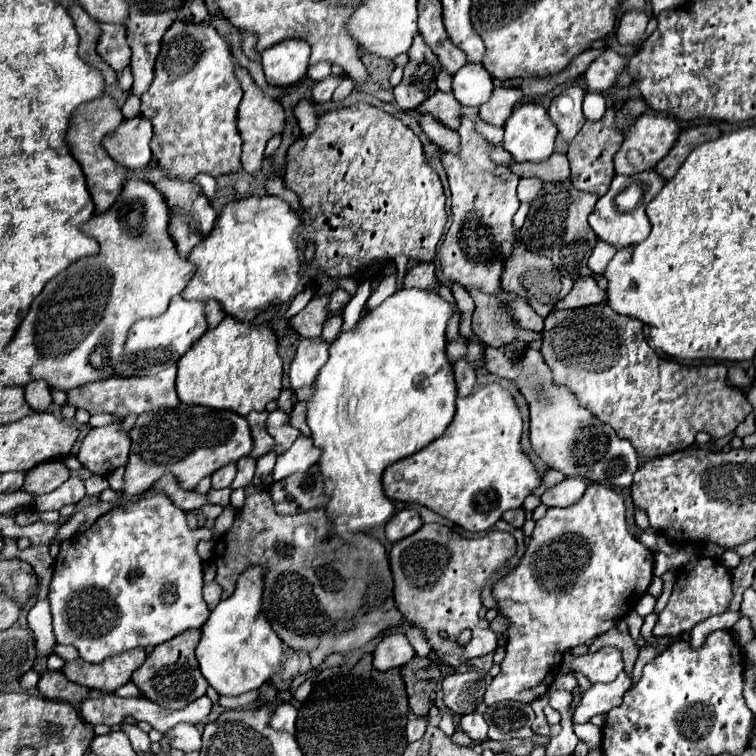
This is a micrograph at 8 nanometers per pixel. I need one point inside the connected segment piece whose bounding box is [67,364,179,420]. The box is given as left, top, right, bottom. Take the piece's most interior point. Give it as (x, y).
(118, 396)

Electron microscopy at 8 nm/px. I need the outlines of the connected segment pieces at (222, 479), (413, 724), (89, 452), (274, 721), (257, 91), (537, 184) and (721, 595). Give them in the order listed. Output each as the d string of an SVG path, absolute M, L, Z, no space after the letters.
M229 464L229 466L225 466L225 468L219 468L219 470L211 476L211 478L213 478L213 488L227 488L227 486L231 486L235 474L237 474L235 464Z
M415 718L415 720L411 720L411 722L407 724L407 742L419 740L419 738L423 736L423 732L425 732L425 726L427 726L425 718Z
M111 424L105 428L93 428L81 442L77 460L91 474L109 476L119 466L127 464L129 456L129 436L121 432L121 424Z
M283 702L273 718L271 718L271 728L273 730L283 730L283 732L289 732L289 734L295 734L295 720L297 720L297 710L291 702Z
M237 66L237 78L241 82L241 88L243 88L243 100L241 100L241 110L237 114L237 128L239 128L239 134L243 138L243 156L241 156L241 162L243 162L243 168L245 172L249 174L257 174L261 170L261 162L263 162L263 152L265 152L265 146L269 142L269 138L273 138L275 134L279 134L285 126L285 112L283 112L283 106L265 96L263 90L253 82L251 74Z
M523 178L523 180L519 182L517 196L519 196L521 202L531 204L531 202L537 198L537 194L541 192L541 188L543 188L543 182L541 182L539 178Z
M701 556L679 570L679 578L673 586L673 594L669 598L667 608L659 614L659 620L653 628L653 636L677 636L683 632L691 632L695 624L707 620L713 614L721 614L727 610L729 600L733 598L731 592L731 574L729 570L715 558Z

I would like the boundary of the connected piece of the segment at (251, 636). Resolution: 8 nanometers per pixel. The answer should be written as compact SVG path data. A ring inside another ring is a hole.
M251 568L241 576L237 592L217 604L201 632L197 662L201 674L219 696L241 696L249 690L259 690L283 664L283 644L261 616L261 568Z

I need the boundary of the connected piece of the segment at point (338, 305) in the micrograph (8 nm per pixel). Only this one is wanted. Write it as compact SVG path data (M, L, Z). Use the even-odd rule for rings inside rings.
M335 290L331 296L329 296L329 304L327 304L327 312L329 314L337 314L339 310L345 308L345 304L351 300L351 294L345 292L345 290Z

